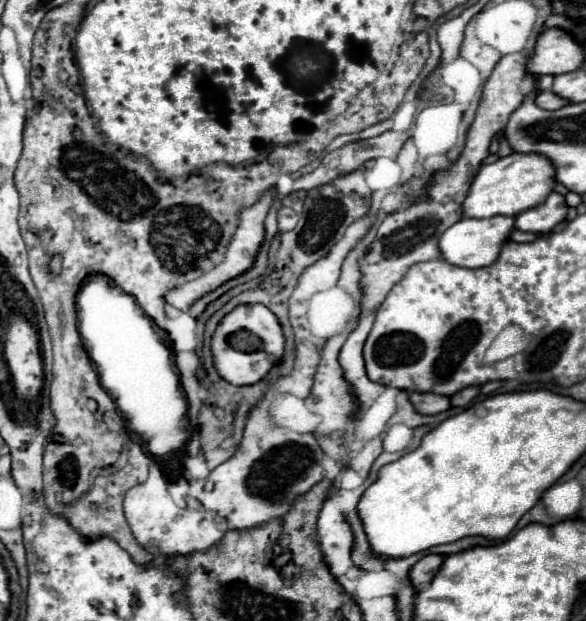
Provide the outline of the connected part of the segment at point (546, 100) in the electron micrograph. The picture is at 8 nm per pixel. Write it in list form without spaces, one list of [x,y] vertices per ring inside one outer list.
[[[540,91],[536,95],[536,101],[534,101],[538,107],[542,109],[560,109],[566,105],[566,101],[562,101],[560,97],[554,97],[552,91]]]

